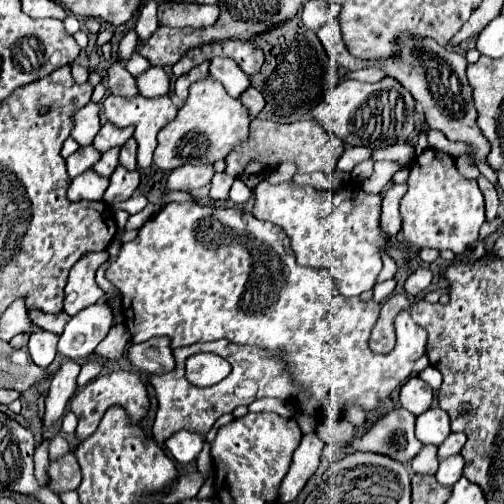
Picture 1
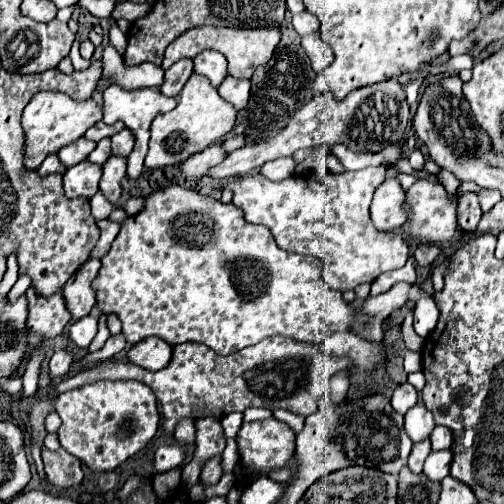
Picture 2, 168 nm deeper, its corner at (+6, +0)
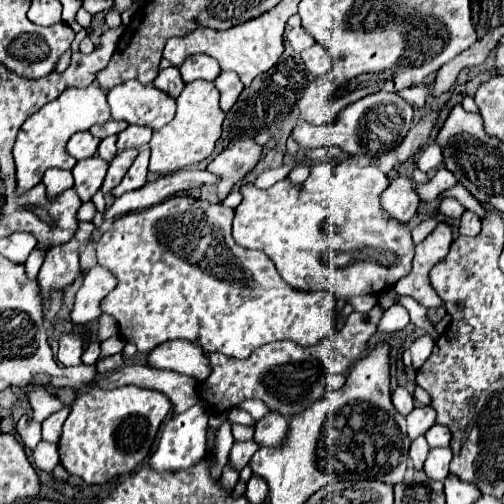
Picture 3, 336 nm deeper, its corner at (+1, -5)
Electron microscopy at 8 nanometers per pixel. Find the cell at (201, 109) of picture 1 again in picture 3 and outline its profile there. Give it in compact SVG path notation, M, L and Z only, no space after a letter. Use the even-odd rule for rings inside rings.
M209 81L187 83L175 101L177 101L177 113L173 121L161 127L159 131L155 131L151 141L147 143L151 149L149 171L159 175L167 175L207 159L213 153L215 141L221 137L221 129L223 129L225 113L219 107L219 93L213 83Z

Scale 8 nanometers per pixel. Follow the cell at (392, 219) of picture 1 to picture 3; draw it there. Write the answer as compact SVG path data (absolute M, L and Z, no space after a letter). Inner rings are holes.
M397 175L381 195L381 207L401 223L409 223L417 213L419 197L407 175Z

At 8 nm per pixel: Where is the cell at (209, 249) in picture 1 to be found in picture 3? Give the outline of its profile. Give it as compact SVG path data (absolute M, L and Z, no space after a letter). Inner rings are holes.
M173 195L149 209L143 209L143 211L135 211L135 213L127 213L127 215L121 215L119 219L113 221L111 229L105 231L101 235L101 239L97 241L97 259L99 259L99 265L107 267L115 277L117 277L117 287L103 299L101 303L101 309L103 313L109 313L115 317L115 321L119 323L119 331L121 335L135 343L139 351L143 353L149 353L153 347L165 343L165 341L173 341L173 339L189 339L189 341L197 341L205 351L209 353L223 353L223 355L229 355L229 357L237 357L237 359L247 359L253 349L265 345L265 343L271 343L271 341L281 341L281 339L289 339L289 341L295 341L299 345L315 345L319 343L321 339L329 337L335 329L335 323L337 323L337 309L335 309L335 297L331 293L325 293L325 291L313 291L313 293L301 293L301 291L295 291L293 287L289 287L281 275L277 273L273 261L269 261L269 257L265 257L265 253L261 251L253 251L253 249L243 249L241 245L237 245L231 237L231 221L233 221L233 215L235 211L233 209L227 209L223 207L221 203L213 205L213 203L207 203L203 199L195 199L195 197L187 197L187 195Z

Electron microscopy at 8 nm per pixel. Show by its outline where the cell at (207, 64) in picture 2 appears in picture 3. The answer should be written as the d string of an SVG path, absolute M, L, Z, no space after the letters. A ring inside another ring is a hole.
M193 55L187 57L183 61L183 65L179 67L179 73L183 77L185 83L197 81L197 79L205 79L205 81L215 81L215 77L221 73L217 61L209 55Z

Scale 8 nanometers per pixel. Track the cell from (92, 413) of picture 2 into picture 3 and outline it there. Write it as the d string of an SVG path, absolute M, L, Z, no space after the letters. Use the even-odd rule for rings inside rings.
M135 385L117 389L93 387L79 395L63 425L59 439L61 465L87 483L107 483L109 479L133 471L151 449L161 421L171 409L169 397Z

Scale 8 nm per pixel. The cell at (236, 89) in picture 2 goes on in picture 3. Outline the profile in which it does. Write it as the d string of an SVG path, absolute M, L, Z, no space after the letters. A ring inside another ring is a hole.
M221 71L219 77L213 83L215 83L215 87L221 93L221 99L219 99L221 109L229 111L233 107L233 103L237 101L239 93L243 91L243 85L241 85L237 73L233 73L233 71Z

